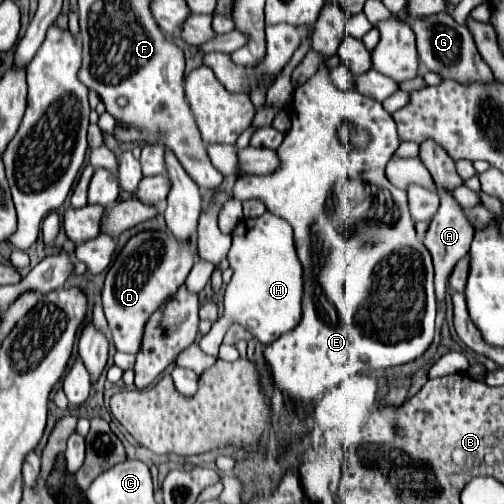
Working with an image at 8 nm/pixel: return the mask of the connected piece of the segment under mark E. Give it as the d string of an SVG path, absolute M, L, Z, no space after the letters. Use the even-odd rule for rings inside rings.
M319 67L319 71L293 93L291 129L285 133L285 139L277 149L281 157L281 169L265 177L239 175L233 187L235 199L263 199L267 211L287 219L295 231L295 247L299 261L303 263L305 279L303 319L295 331L267 345L265 359L271 367L271 375L277 387L281 387L283 393L287 393L287 397L297 405L305 405L317 399L331 385L337 385L345 377L357 375L363 369L375 371L411 363L423 357L433 343L435 291L431 255L415 237L407 193L393 187L385 177L385 163L393 157L399 143L397 125L391 113L383 109L383 105L367 99L365 95L359 95L357 91L339 91L333 81L327 79L323 67ZM343 121L355 129L367 131L367 147L355 147L353 143L343 147L339 141L339 127ZM366 187L369 213L355 225L353 231L351 205L356 205L356 195L363 195Z

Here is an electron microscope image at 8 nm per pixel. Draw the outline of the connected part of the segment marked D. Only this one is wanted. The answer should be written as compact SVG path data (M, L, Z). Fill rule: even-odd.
M145 231L127 241L117 259L111 263L103 287L103 309L117 351L133 355L139 353L149 317L177 293L191 267L193 257L189 245L175 241L169 233Z

